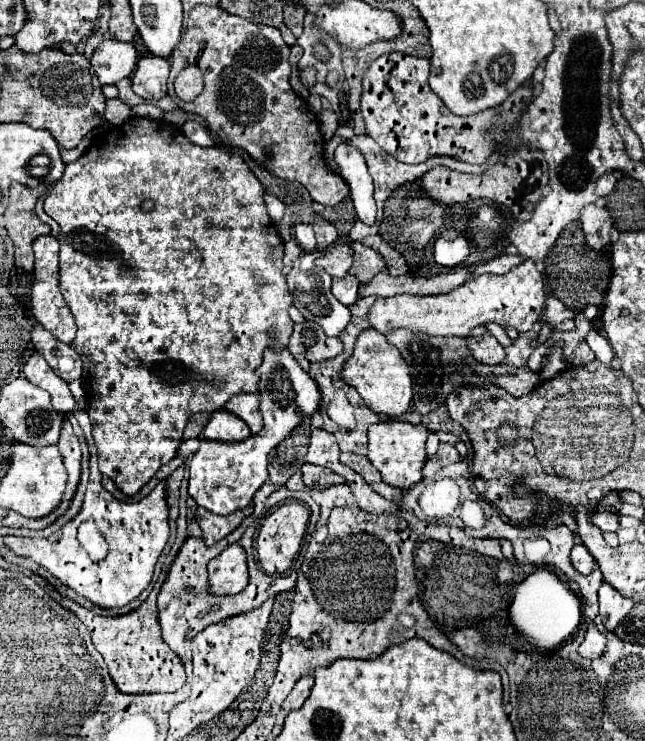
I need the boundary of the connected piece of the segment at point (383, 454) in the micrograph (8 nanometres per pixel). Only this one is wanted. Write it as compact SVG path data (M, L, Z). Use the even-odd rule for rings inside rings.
M389 421L389 423L375 423L369 427L369 453L367 459L375 465L381 473L383 481L397 489L409 489L423 479L423 465L427 461L425 443L427 443L427 427L425 425L411 425L403 421Z

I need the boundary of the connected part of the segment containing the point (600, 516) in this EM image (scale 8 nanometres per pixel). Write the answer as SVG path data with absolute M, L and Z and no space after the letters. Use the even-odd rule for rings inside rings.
M603 511L603 513L593 513L593 523L601 529L601 531L611 531L615 533L619 529L619 515L615 511Z

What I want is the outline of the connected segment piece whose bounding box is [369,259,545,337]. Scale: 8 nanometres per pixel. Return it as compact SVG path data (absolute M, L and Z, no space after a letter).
M525 259L521 265L503 275L475 275L461 287L441 295L393 295L379 297L369 311L369 321L379 333L409 329L429 335L455 335L467 337L469 331L487 321L495 321L503 327L515 327L517 331L529 331L541 317L545 307L543 275L535 261Z

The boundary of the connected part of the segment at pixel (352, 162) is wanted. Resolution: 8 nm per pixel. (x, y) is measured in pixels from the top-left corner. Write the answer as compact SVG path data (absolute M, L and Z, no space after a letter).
M341 143L333 153L335 163L341 169L341 177L347 181L351 189L351 199L355 203L355 211L359 221L365 225L375 223L375 199L373 199L373 181L365 167L363 155L357 147L347 143Z

